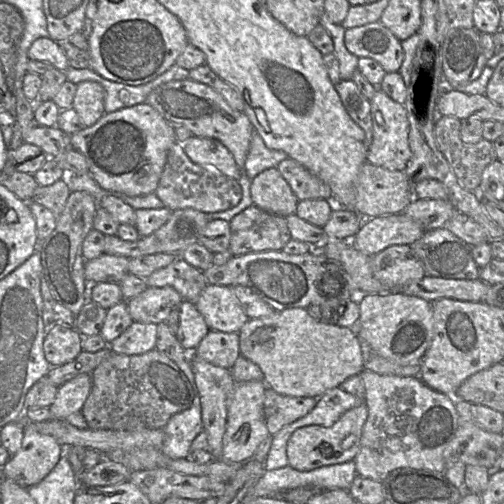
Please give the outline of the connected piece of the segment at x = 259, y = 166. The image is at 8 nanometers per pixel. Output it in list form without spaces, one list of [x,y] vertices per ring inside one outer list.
[[[254,131],[244,164],[244,173],[249,179],[252,179],[263,170],[276,167],[286,158],[288,155],[285,152],[269,149],[261,136]]]

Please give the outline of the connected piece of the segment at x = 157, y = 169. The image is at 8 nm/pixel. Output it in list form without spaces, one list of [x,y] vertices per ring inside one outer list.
[[[146,102],[105,113],[92,126],[70,135],[70,140],[72,147],[85,156],[89,174],[102,189],[107,193],[123,193],[128,196],[155,193],[168,152],[178,142],[175,126]]]

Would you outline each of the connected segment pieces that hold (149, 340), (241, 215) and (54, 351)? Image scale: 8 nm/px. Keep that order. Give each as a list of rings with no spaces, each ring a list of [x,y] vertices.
[[[133,322],[110,344],[113,353],[123,355],[140,355],[155,349],[157,341],[157,324]]]
[[[253,203],[236,214],[230,221],[230,243],[228,251],[232,255],[282,250],[290,240],[290,232],[285,217],[266,212]]]
[[[53,323],[45,328],[43,352],[51,367],[64,365],[82,351],[83,336],[71,325]]]

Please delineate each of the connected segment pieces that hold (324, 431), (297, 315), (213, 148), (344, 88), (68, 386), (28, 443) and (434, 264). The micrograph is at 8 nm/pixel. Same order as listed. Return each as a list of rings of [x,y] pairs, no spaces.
[[[362,403],[345,412],[330,427],[309,425],[298,428],[288,440],[288,465],[297,471],[308,472],[323,466],[353,461],[360,451],[362,431],[367,419],[368,407]]]
[[[289,308],[265,317],[249,319],[238,334],[240,355],[258,365],[267,387],[281,395],[321,397],[326,391],[340,387],[346,379],[364,370],[361,343],[356,329],[341,327],[331,321],[318,321],[305,308]]]
[[[192,135],[181,144],[192,162],[212,167],[239,181],[242,170],[237,166],[229,150],[219,140]]]
[[[340,80],[335,84],[342,105],[351,119],[364,131],[368,146],[372,138],[372,118],[370,100],[358,89],[352,80]]]
[[[82,373],[58,387],[55,399],[49,407],[51,419],[65,420],[69,415],[80,412],[92,387],[91,374]]]
[[[24,424],[20,449],[12,455],[2,468],[4,478],[24,488],[41,482],[64,455],[64,448],[49,435]]]
[[[445,227],[427,231],[410,244],[425,275],[445,279],[480,279],[480,268],[473,258],[473,246]]]

